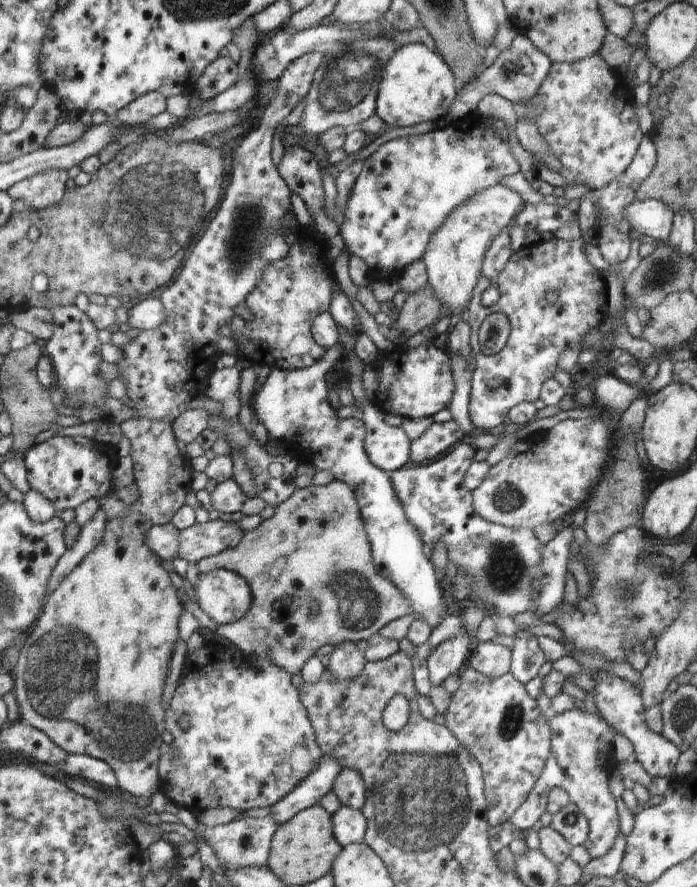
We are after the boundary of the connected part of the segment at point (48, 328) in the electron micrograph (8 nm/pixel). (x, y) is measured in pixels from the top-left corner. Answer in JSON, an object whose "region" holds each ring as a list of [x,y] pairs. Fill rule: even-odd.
{"region":[[[28,307],[28,310],[12,314],[10,321],[16,329],[25,330],[40,340],[50,340],[55,331],[51,312],[44,307]]]}

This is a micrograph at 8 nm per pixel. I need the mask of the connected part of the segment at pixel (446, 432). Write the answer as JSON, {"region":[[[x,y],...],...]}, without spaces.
{"region":[[[454,420],[443,423],[432,423],[422,434],[421,437],[415,438],[410,443],[409,463],[414,465],[422,465],[426,462],[433,461],[444,455],[453,446],[465,440],[465,434],[460,430],[460,427]]]}

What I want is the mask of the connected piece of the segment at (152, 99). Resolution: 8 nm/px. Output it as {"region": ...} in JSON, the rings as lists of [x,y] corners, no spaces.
{"region":[[[152,91],[143,94],[142,97],[135,97],[130,104],[120,108],[114,118],[122,125],[134,127],[144,124],[164,111],[166,111],[166,97]]]}

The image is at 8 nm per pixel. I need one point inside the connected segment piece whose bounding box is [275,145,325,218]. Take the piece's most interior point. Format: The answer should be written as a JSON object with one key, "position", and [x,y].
{"position":[300,170]}

